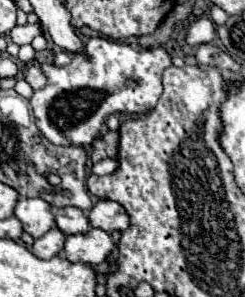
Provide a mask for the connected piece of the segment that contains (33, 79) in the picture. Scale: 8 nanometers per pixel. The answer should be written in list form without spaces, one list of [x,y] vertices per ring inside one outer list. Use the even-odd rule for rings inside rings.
[[[33,63],[33,65],[27,67],[27,71],[25,71],[25,81],[27,81],[33,89],[43,89],[43,87],[47,85],[47,77],[45,77],[45,73],[41,71],[39,63]]]

